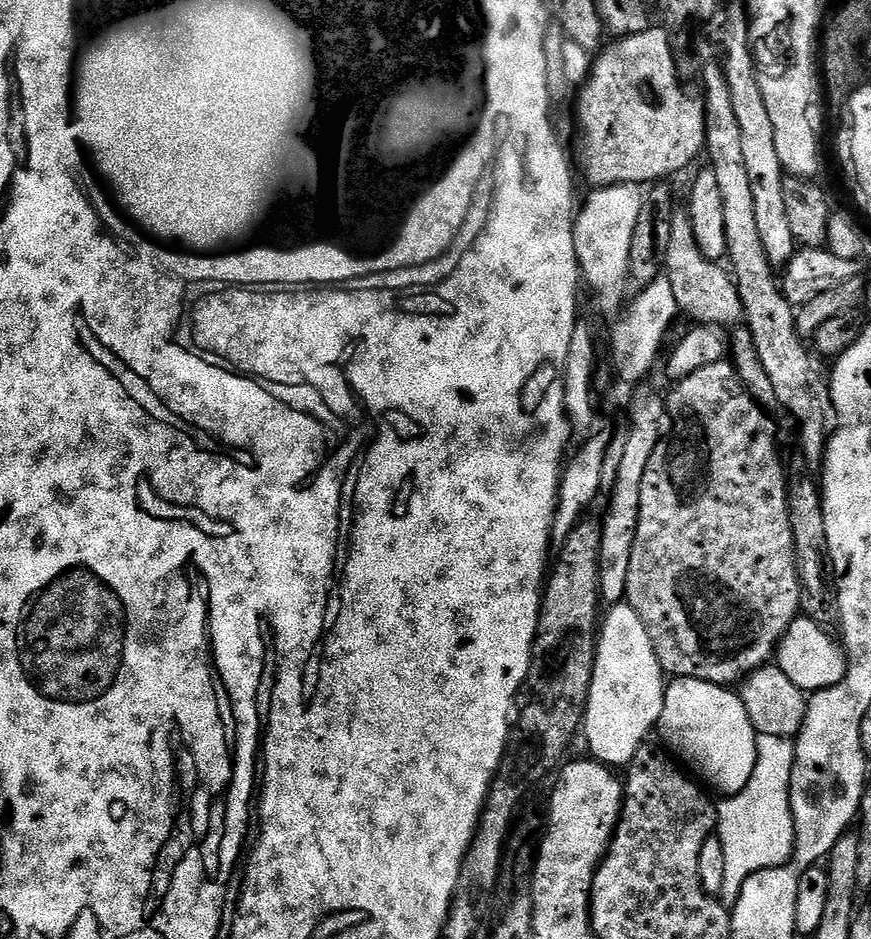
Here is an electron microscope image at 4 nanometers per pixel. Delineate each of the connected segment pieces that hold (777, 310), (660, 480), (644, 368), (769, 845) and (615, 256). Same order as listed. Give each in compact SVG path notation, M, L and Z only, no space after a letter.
M705 63L702 68L703 80L706 160L708 156L707 163L717 175L718 187L722 193L728 247L726 264L742 298L743 319L748 333L754 338L758 358L774 385L781 407L792 414L800 427L800 450L810 465L819 467L823 463L828 440L836 431L836 411L828 389L828 380L820 377L820 372L812 361L813 353L809 345L798 334L794 305L784 296L777 269L770 258L766 258L766 250L762 247L762 238L758 235L758 225L754 219L754 194L750 191L750 177L742 155L742 129L734 114L734 98L730 98L730 86L723 67L719 63Z
M731 362L703 366L688 377L671 385L672 393L666 396L666 411L672 419L670 434L658 442L658 450L650 457L646 474L642 478L642 502L638 510L638 534L634 538L634 550L630 553L630 570L626 574L626 604L631 612L642 618L646 634L654 646L660 668L672 678L694 678L711 684L725 686L743 681L751 672L765 667L775 657L780 639L788 627L801 615L800 575L796 569L794 530L790 530L788 509L788 481L790 472L784 469L780 457L780 444L776 441L776 424L769 413L761 408L744 388L736 365Z
M661 274L650 286L641 289L626 314L612 330L612 348L620 366L618 376L630 384L641 383L652 368L662 344L680 311L673 287L667 276Z
M766 734L756 738L756 765L746 790L721 799L718 804L718 835L726 854L726 878L720 896L731 906L740 897L746 878L767 868L787 864L796 845L794 818L790 810L790 774L794 770L796 745L787 736Z
M615 184L613 187L595 189L590 194L573 219L575 256L583 281L599 295L601 308L612 312L630 288L630 243L646 194L639 185L634 184Z

